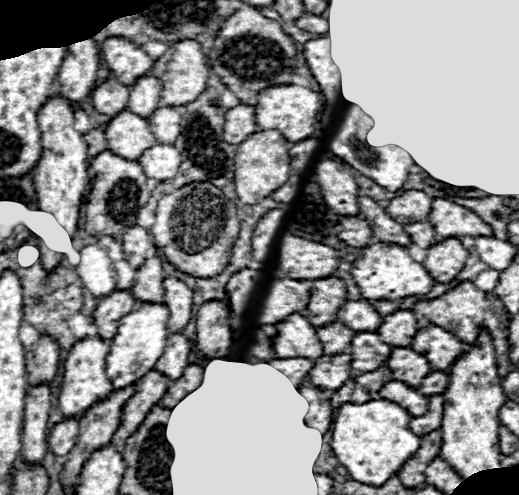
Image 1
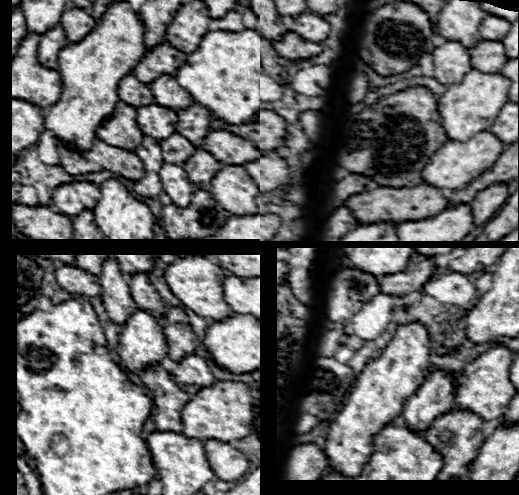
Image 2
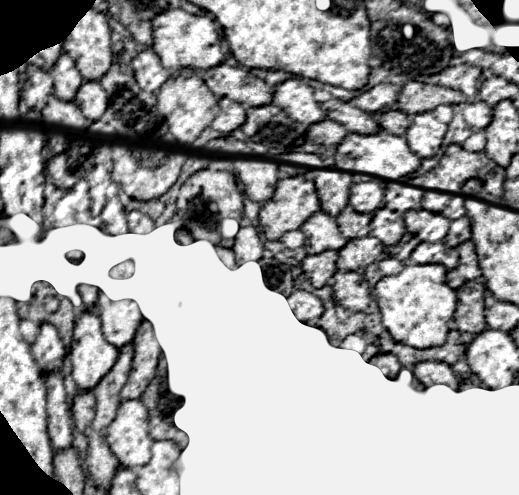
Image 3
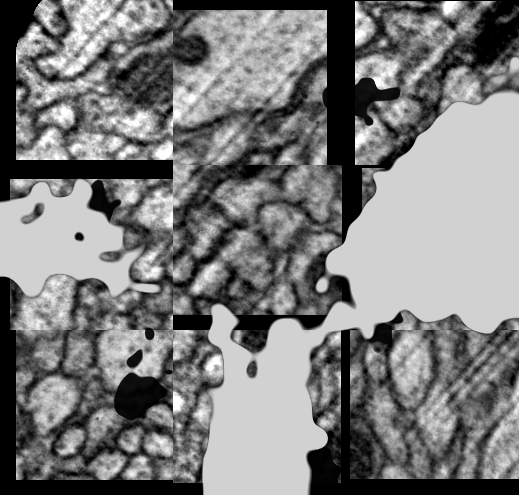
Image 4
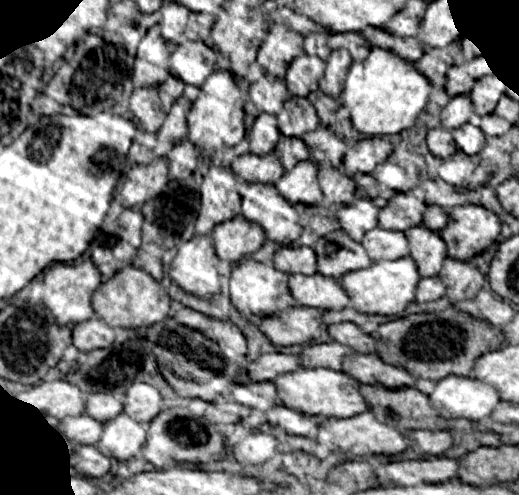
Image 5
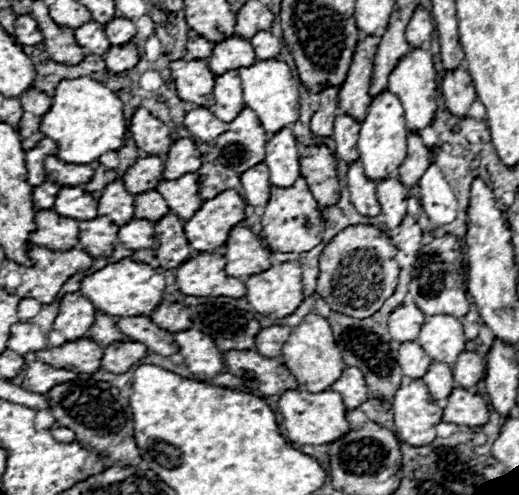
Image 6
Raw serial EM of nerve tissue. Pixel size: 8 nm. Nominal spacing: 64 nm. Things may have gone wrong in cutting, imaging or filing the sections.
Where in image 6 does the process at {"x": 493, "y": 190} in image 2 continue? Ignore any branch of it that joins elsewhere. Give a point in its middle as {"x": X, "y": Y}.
{"x": 419, "y": 32}

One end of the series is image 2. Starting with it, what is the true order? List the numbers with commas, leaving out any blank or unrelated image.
2, 4, 3, 6, 1, 5

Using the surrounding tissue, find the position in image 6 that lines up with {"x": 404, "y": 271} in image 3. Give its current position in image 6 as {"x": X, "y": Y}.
{"x": 101, "y": 157}

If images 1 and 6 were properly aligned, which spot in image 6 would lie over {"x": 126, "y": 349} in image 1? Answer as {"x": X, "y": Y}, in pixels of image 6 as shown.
{"x": 391, "y": 138}

